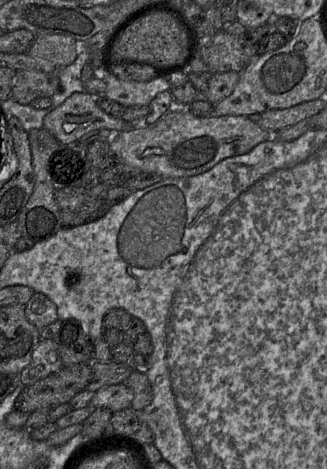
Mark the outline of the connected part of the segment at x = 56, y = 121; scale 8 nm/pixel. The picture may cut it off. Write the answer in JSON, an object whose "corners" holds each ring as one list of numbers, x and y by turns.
{"corners":[[85,91,72,94,43,120,43,128,61,145,78,143,93,130,107,129,119,133,134,126,137,125,129,125,121,118,104,112,98,106,97,98]]}

